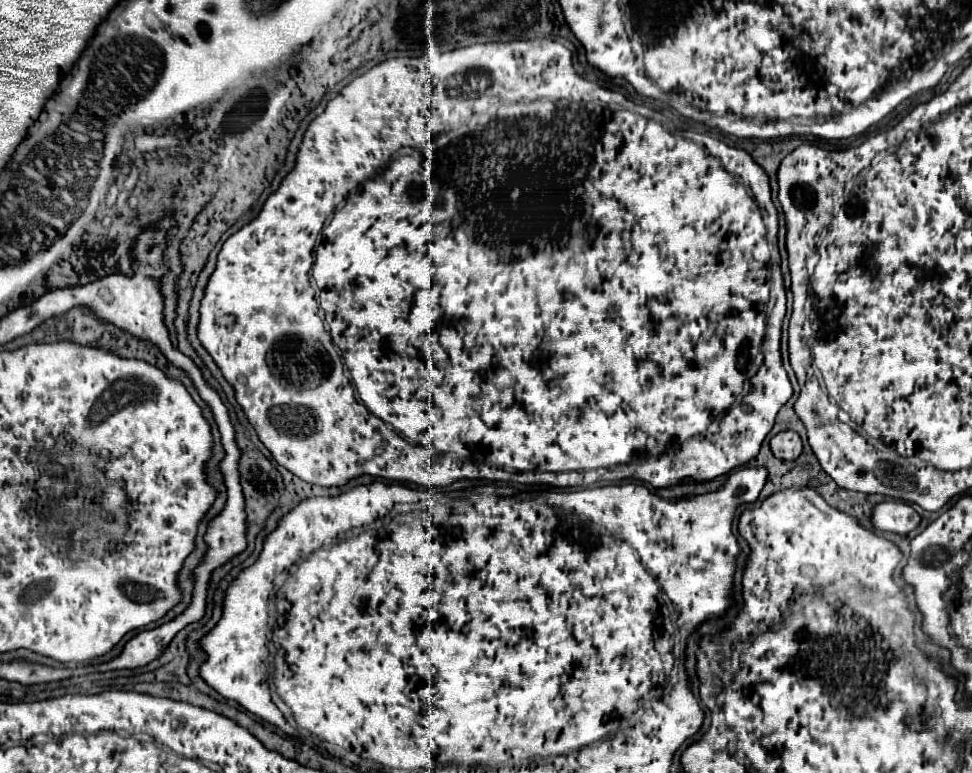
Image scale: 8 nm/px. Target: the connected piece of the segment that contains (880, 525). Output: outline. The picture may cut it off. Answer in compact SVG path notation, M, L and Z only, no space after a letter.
M884 500L872 508L870 522L876 530L882 530L882 532L908 534L918 526L920 516L916 514L916 510L910 504Z

